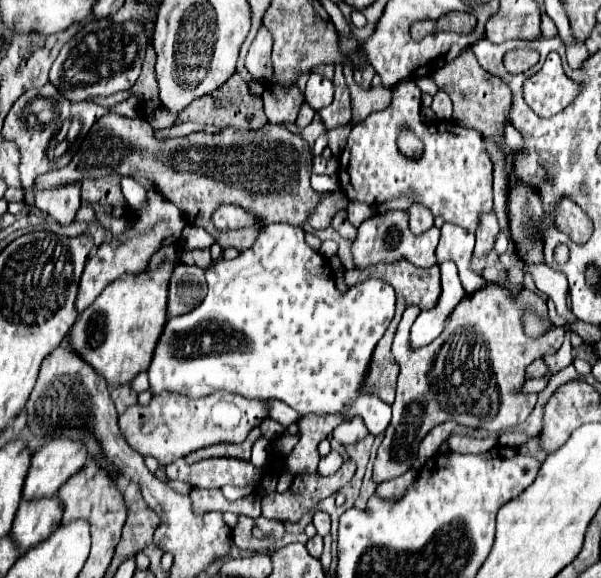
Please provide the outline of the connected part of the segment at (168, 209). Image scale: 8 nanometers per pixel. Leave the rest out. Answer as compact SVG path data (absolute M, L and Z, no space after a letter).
M156 189L148 191L148 207L146 209L132 209L130 211L132 219L130 219L130 229L122 235L112 235L108 237L94 255L88 257L84 273L80 277L80 287L78 287L78 297L76 297L76 311L86 309L98 293L104 291L104 287L108 283L112 283L114 279L122 277L122 275L138 275L146 269L148 259L154 255L154 251L162 245L170 245L176 243L180 239L180 233L186 225L182 211L166 201Z

